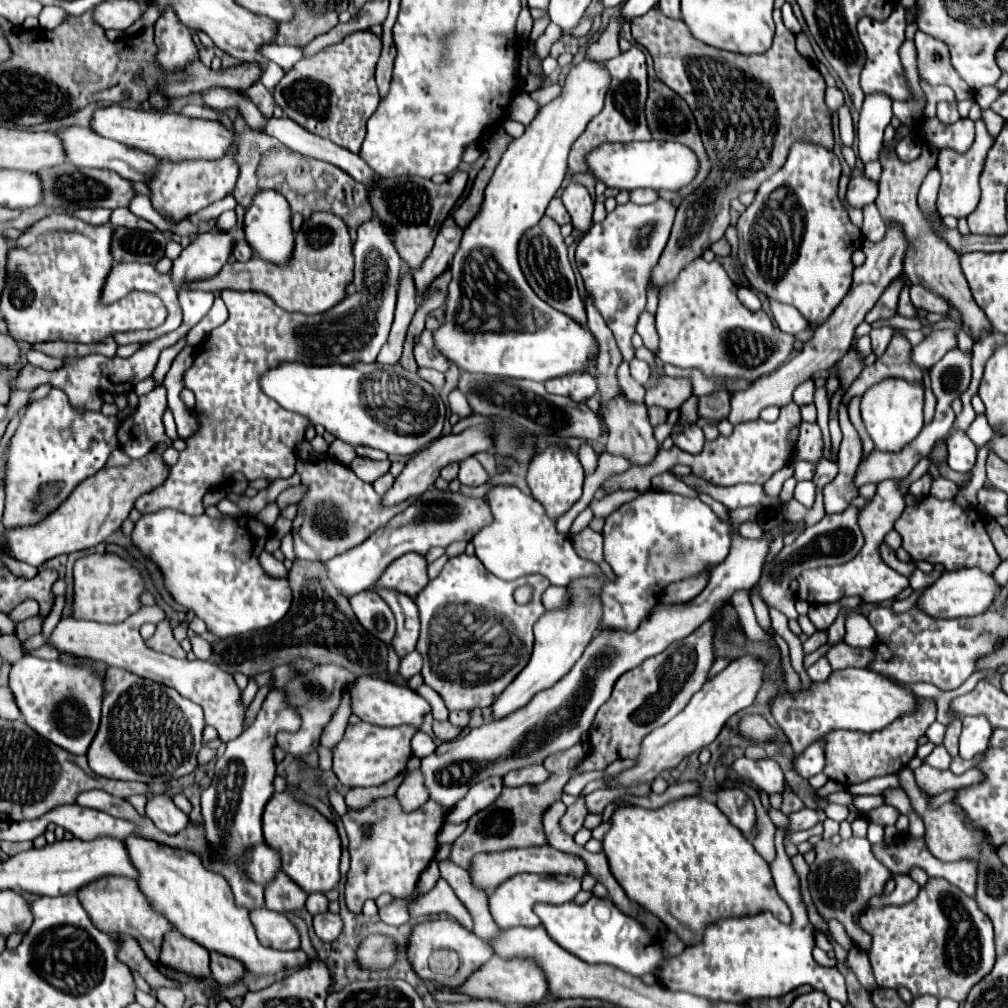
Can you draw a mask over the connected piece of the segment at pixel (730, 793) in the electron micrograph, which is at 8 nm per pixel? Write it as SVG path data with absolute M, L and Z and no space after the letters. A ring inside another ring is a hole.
M723 788L717 792L719 810L737 826L743 834L751 832L755 826L755 808L751 798L741 788Z

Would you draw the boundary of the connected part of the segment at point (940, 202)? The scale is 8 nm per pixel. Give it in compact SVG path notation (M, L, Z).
M979 120L975 124L975 128L977 128L977 134L975 134L975 142L969 148L969 152L963 152L963 154L953 152L953 150L939 152L937 168L941 170L943 180L941 180L941 188L939 188L939 196L937 196L937 210L941 216L957 216L957 218L969 216L979 202L979 174L983 170L987 150L993 146L993 140L991 140L983 120Z

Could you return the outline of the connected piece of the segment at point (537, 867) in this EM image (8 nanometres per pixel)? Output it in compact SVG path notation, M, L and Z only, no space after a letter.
M541 846L541 848L519 848L519 850L503 850L503 852L489 852L489 854L473 856L473 864L469 866L467 872L471 876L471 884L477 890L491 892L499 884L503 884L507 878L511 878L513 874L521 874L521 872L533 872L533 874L575 874L575 876L583 878L583 874L587 872L587 866L575 854L565 854L565 852L559 852L559 850L551 848L551 846Z

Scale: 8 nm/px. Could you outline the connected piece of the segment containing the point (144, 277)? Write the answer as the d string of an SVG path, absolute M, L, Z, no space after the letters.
M113 264L113 268L109 270L109 278L105 278L105 288L103 288L103 292L101 292L101 302L111 304L111 302L127 296L127 294L133 292L133 290L145 290L145 292L157 294L157 296L165 302L169 316L167 316L165 324L159 326L159 328L155 328L155 330L114 333L113 338L117 340L119 346L131 344L131 342L149 342L149 340L155 340L157 336L163 336L163 334L175 330L175 328L181 324L181 306L179 306L179 302L177 302L177 290L175 290L175 286L173 286L173 280L171 280L169 274L159 274L159 272L155 270L155 266L147 266L147 264Z

